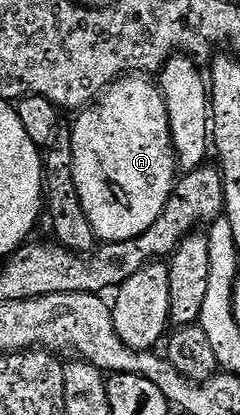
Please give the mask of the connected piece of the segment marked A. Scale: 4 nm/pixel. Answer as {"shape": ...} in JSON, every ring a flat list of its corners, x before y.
{"shape":[[123,78,114,81,97,101,77,113,78,121,70,128,72,138,72,162,74,163,74,177,76,178,76,190,80,194,80,202,84,202,84,214,88,214,88,222,92,222,92,230,95,237,102,242,124,242,135,240,166,208,168,198,172,194,176,183,176,161,174,158,174,143,170,137,170,123,168,122,168,110,166,109,165,95,157,83,149,84,146,78]]}

